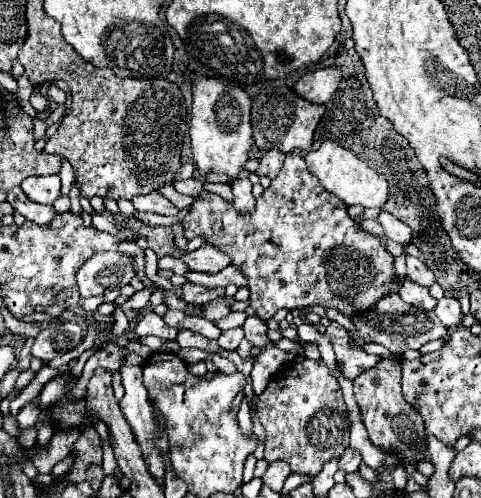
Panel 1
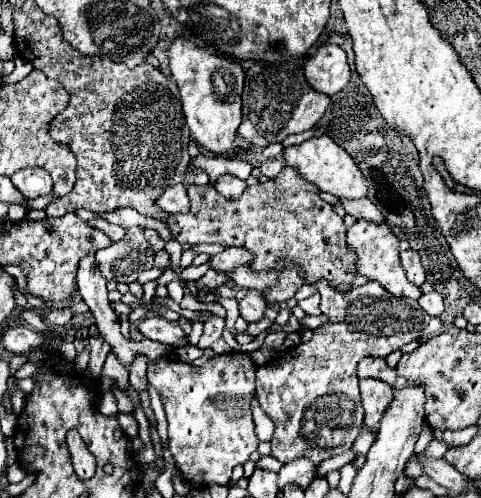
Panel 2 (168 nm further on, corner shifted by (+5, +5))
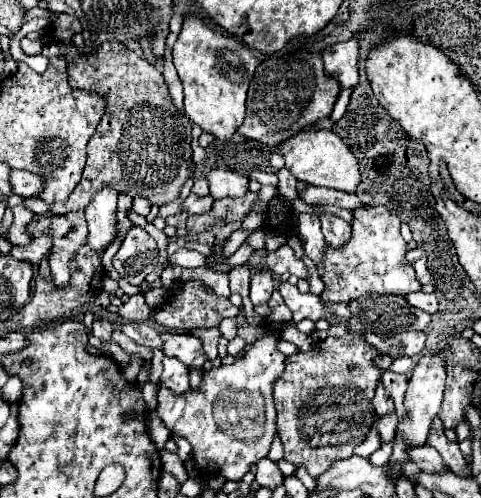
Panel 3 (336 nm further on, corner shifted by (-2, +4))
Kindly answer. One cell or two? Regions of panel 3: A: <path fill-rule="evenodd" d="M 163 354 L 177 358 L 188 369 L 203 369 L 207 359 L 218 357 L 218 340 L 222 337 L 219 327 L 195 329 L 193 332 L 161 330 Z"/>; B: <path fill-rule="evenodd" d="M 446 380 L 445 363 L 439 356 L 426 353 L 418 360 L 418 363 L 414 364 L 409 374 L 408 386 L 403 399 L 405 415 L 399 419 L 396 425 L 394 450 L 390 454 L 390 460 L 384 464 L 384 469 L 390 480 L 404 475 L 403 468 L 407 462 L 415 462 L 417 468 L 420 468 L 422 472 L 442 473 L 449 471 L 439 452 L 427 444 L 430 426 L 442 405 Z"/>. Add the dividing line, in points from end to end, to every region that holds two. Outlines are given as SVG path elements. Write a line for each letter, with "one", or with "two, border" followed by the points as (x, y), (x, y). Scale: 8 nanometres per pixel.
A: two, border (193, 332), (201, 341), (207, 358)
B: two, border (426, 444), (413, 446), (407, 451), (411, 461)

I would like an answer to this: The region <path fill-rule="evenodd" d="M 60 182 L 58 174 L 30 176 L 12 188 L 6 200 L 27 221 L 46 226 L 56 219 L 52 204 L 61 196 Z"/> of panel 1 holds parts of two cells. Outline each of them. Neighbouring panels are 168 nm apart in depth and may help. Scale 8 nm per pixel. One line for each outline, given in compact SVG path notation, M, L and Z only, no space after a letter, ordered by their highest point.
M58 174L35 175L22 181L20 188L32 202L52 205L54 200L61 196L60 182Z
M20 186L12 188L6 197L7 202L12 204L15 212L22 214L27 221L35 222L40 226L53 223L56 212L52 205L37 204L27 199L26 194Z

